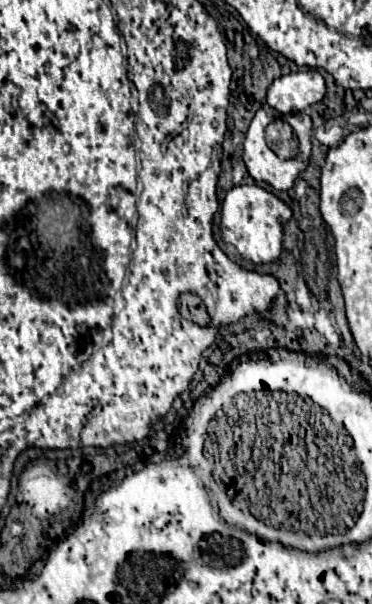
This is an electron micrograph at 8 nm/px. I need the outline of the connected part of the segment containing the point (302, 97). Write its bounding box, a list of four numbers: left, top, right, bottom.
[268,70,326,114]

